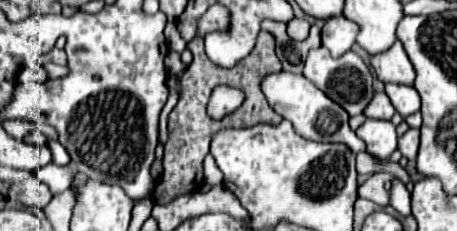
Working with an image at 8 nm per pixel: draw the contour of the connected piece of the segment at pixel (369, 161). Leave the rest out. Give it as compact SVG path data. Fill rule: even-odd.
M368 152L356 154L356 168L358 174L374 174L374 172L389 172L394 174L404 185L410 181L410 176L398 162L392 160L380 160Z

